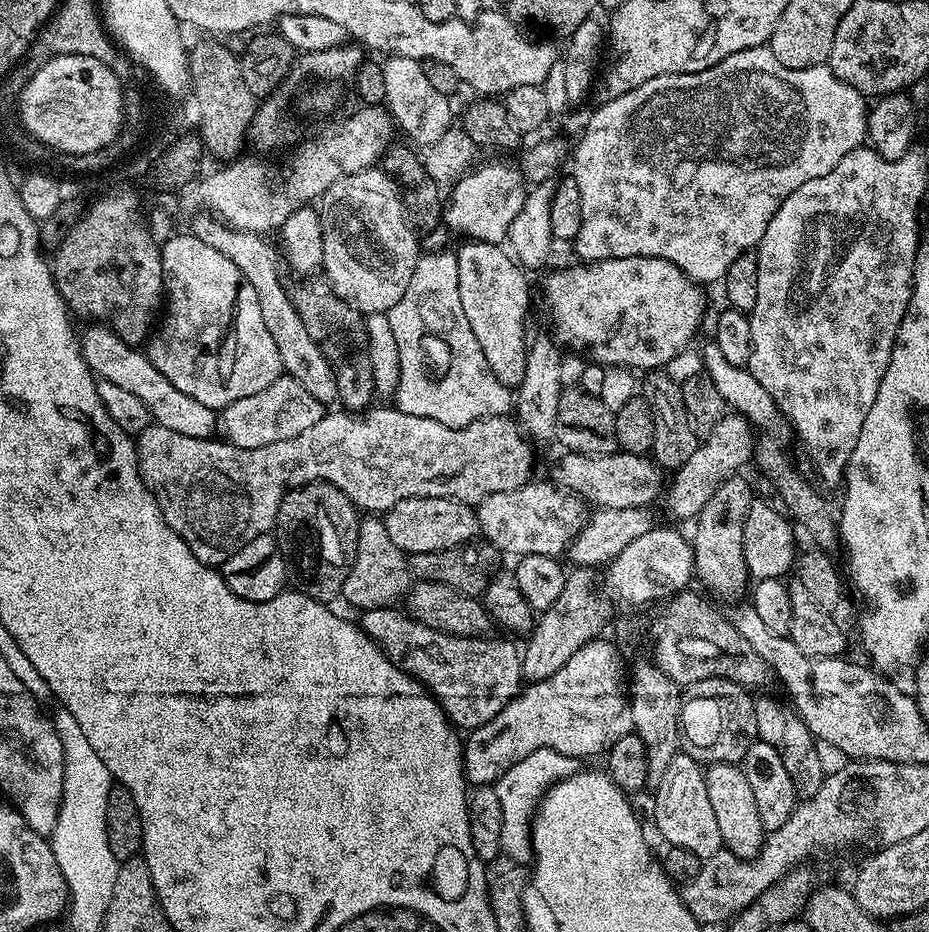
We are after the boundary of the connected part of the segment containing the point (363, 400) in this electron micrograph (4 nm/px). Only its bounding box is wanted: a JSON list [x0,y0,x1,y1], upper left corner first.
[291,282,378,414]

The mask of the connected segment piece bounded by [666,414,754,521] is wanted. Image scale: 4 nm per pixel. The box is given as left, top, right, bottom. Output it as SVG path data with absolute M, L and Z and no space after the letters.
M726 414L718 426L707 429L706 435L701 439L700 445L690 454L690 462L686 462L681 468L675 469L673 478L666 488L666 500L668 496L668 508L680 520L691 521L699 516L702 506L710 502L714 490L722 486L731 476L741 471L744 463L751 461L754 456L753 425L748 423L745 416L739 414Z

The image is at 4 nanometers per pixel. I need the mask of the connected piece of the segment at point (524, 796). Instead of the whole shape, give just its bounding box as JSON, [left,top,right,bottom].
[494,749,578,866]

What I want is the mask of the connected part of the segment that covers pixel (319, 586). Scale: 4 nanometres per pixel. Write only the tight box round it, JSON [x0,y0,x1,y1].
[274,484,361,602]

